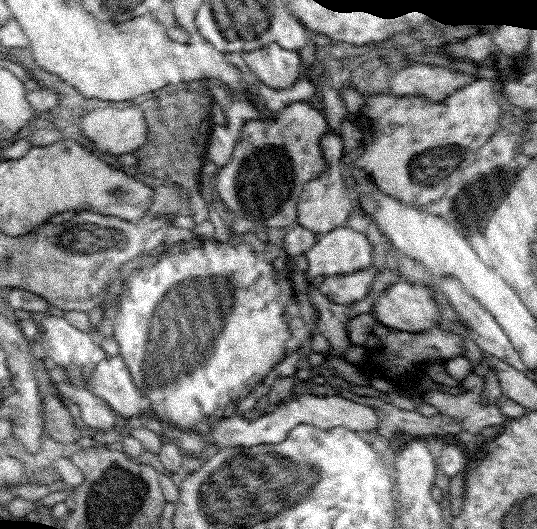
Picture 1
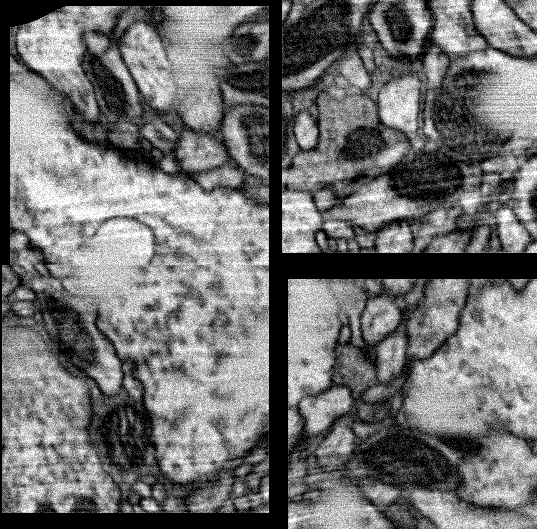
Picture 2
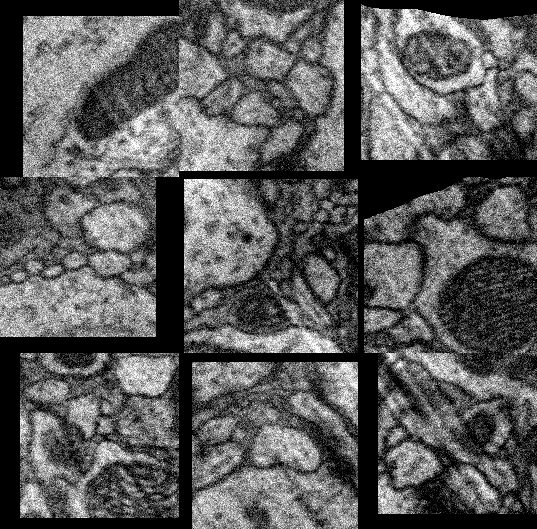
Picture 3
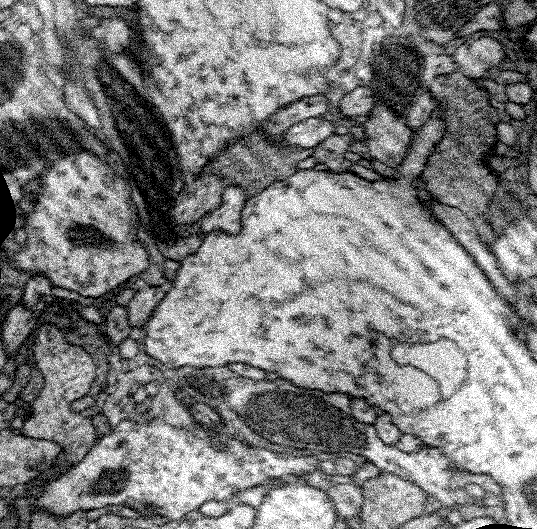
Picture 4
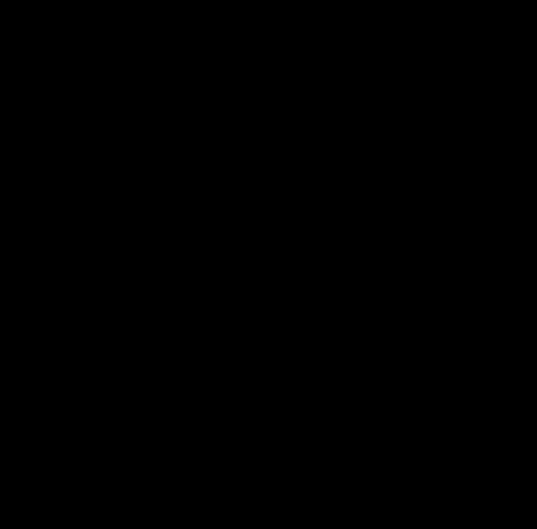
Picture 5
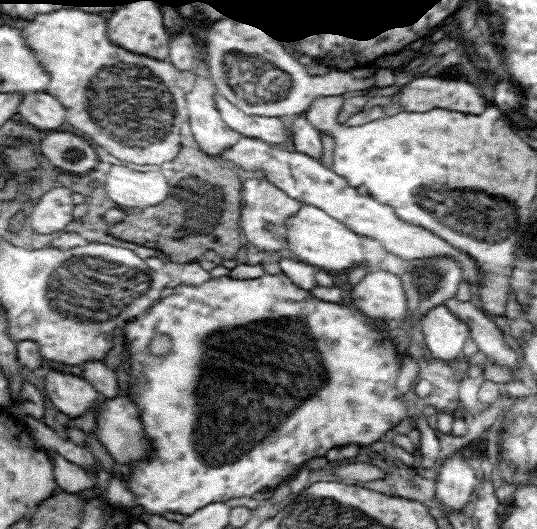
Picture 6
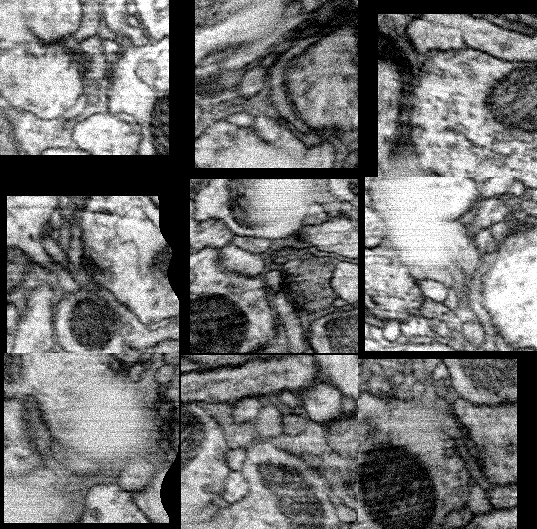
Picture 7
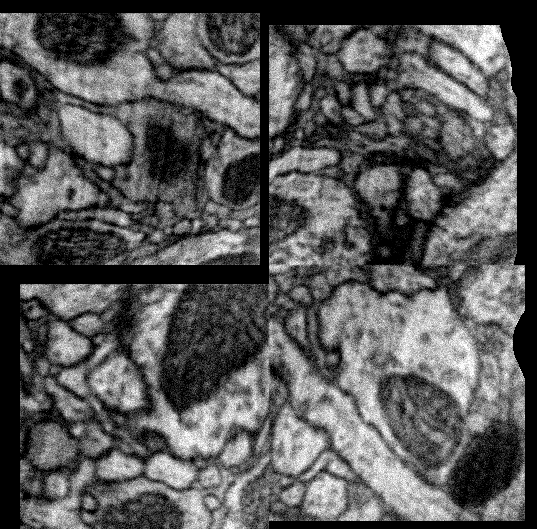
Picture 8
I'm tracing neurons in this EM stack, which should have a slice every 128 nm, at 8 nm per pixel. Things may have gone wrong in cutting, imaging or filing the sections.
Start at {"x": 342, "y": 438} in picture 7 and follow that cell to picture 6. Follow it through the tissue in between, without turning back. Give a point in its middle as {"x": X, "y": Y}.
{"x": 59, "y": 515}

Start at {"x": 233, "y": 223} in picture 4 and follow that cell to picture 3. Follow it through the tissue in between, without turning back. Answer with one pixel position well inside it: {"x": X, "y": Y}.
{"x": 409, "y": 464}

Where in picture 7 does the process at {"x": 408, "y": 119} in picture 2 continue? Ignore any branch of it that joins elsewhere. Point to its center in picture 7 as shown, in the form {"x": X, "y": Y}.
{"x": 353, "y": 283}

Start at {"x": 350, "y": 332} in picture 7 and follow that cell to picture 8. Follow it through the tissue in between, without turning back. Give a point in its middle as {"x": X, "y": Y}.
{"x": 39, "y": 198}

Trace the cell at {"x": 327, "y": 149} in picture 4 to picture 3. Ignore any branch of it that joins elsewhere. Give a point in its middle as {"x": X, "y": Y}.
{"x": 75, "y": 261}

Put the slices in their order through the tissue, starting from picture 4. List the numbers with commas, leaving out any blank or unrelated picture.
4, 2, 3, 6, 8, 1, 7

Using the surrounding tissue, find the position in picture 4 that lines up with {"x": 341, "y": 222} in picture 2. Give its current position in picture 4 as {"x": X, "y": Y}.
{"x": 373, "y": 148}

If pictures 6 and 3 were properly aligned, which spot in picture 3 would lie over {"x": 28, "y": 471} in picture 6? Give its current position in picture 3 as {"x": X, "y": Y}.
{"x": 240, "y": 146}

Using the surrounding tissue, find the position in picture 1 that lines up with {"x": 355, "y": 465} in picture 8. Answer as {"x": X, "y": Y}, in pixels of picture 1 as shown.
{"x": 366, "y": 222}

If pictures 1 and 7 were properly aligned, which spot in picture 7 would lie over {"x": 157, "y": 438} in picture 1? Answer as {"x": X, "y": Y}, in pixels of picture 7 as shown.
{"x": 261, "y": 408}

